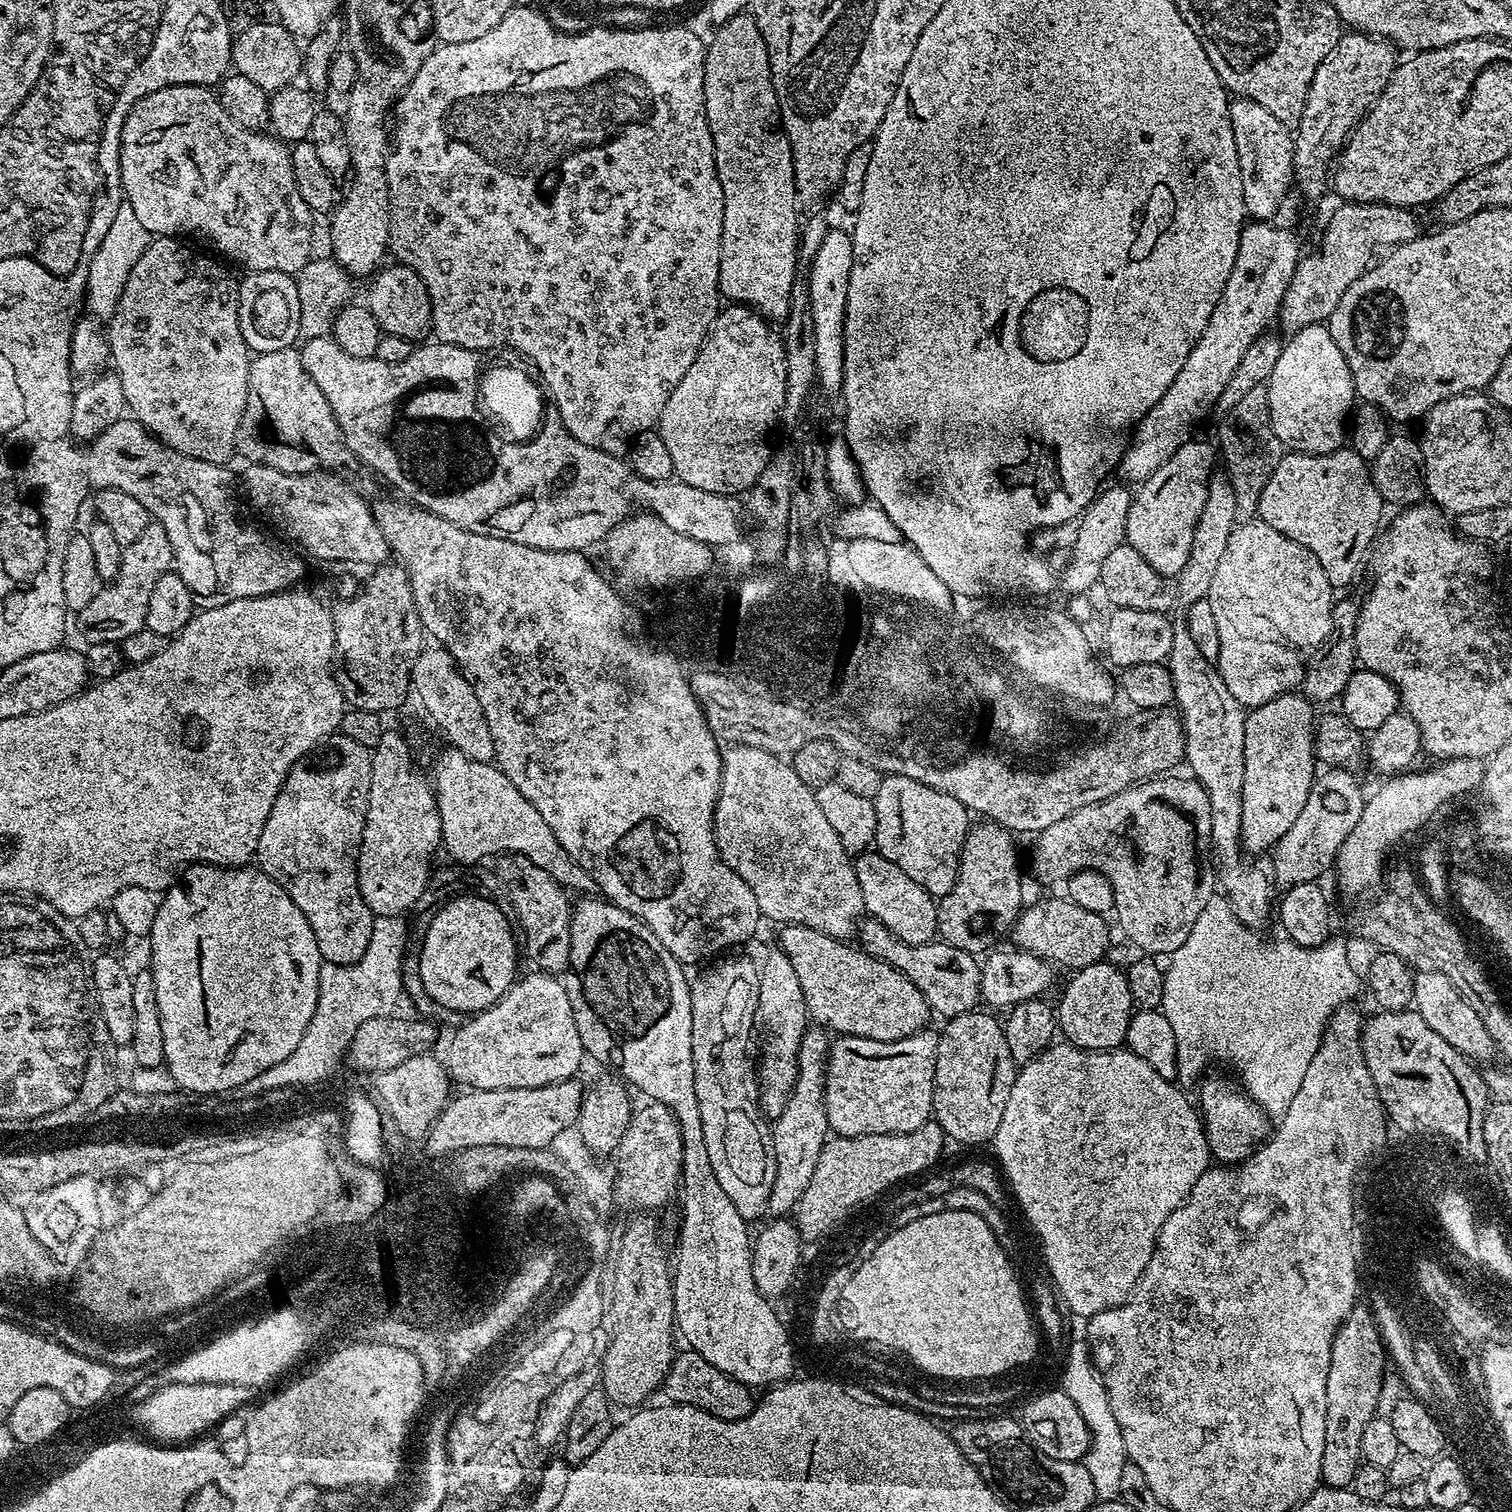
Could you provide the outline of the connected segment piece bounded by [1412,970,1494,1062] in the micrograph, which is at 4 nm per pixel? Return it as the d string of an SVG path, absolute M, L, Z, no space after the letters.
M1433 970L1425 971L1415 973L1412 985L1414 1008L1420 1013L1422 1022L1426 1022L1426 1026L1430 1026L1430 1030L1434 1030L1438 1038L1446 1038L1446 1042L1450 1042L1454 1050L1467 1056L1469 1061L1488 1060L1494 1056L1494 1045L1484 1020L1478 1016L1470 1003L1466 1002L1466 998L1454 988L1446 974Z

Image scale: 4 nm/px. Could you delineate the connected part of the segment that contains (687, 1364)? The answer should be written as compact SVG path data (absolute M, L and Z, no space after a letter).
M691 1350L677 1351L664 1379L662 1392L668 1395L665 1397L671 1403L701 1408L703 1412L709 1412L711 1416L716 1416L720 1420L741 1420L750 1415L754 1407L753 1389L718 1370L718 1366L710 1366L710 1362L702 1358L702 1354Z

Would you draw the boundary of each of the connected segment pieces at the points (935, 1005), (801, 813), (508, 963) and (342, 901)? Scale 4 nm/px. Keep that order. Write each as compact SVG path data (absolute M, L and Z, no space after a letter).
M868 918L859 925L859 947L875 960L881 960L896 968L918 986L918 990L926 998L929 1009L933 1013L941 1012L944 1018L961 1016L964 1012L971 1012L981 1003L980 990L981 965L973 953L955 948L943 942L929 942L927 944L907 944L898 937L892 936L886 926L875 918Z
M732 744L723 749L722 759L724 769L720 779L720 793L716 799L716 809L712 815L712 829L716 835L716 845L721 858L744 879L746 886L750 886L750 890L754 890L754 898L758 898L758 906L767 919L769 916L770 919L777 920L777 925L780 926L801 924L815 932L833 936L836 940L847 941L849 939L848 935L851 932L853 935L857 931L858 921L865 915L864 903L862 902L862 886L858 886L858 874L856 873L853 857L842 846L842 842L838 842L838 834L834 834L830 822L826 822L826 817L822 815L822 806L818 806L816 801L815 791L809 788L807 784L804 784L802 778L798 778L798 774L792 768L791 763L785 762L774 752L767 752L761 748L746 746L745 744Z
M483 895L478 896L460 896L457 900L452 900L437 916L433 915L429 922L428 933L425 934L424 943L420 947L420 976L424 993L429 996L435 1003L442 1005L444 1008L452 1009L459 1014L477 1014L488 1009L504 995L517 979L516 973L516 940L512 937L513 925L504 916L502 910L496 902L485 898Z
M344 740L341 745L340 761L333 768L297 766L290 769L262 826L254 860L259 871L265 872L275 884L282 886L282 890L290 894L294 906L302 910L306 922L310 922L310 930L314 930L321 957L330 964L353 964L360 960L362 954L366 954L374 919L359 892L356 879L357 848L367 816L372 752L358 746L358 742Z

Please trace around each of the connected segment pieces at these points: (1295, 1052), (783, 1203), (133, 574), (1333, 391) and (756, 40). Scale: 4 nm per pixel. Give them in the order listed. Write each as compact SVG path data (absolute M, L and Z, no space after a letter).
M1214 894L1206 902L1202 912L1198 914L1198 922L1194 922L1194 930L1190 930L1190 938L1186 938L1186 942L1182 942L1182 946L1178 946L1178 950L1171 952L1170 959L1167 961L1169 964L1166 964L1164 973L1162 1011L1174 1030L1174 1042L1178 1046L1178 1058L1181 1065L1204 1064L1207 1060L1216 1059L1225 1060L1226 1063L1233 1064L1236 1067L1237 1074L1240 1075L1241 1085L1239 1084L1239 1087L1264 1111L1265 1116L1279 1118L1286 1114L1290 1102L1294 1102L1294 1094L1298 1094L1298 1086L1302 1086L1302 1078L1306 1078L1306 1070L1310 1070L1310 1062L1320 1048L1320 1040L1324 1036L1324 1029L1328 1027L1328 1021L1332 1019L1332 1015L1336 1013L1337 1008L1347 1005L1351 1001L1348 999L1355 994L1356 972L1352 969L1352 960L1348 957L1347 946L1340 940L1328 938L1314 948L1289 947L1289 952L1277 964L1270 965L1265 970L1264 977L1260 980L1262 940L1252 940L1252 936L1248 936L1251 929L1244 932L1244 929L1247 928L1246 925L1242 928L1232 928L1232 919L1235 917L1229 901L1223 895L1220 897L1220 894Z
M819 1026L809 1027L801 1040L797 1054L797 1078L788 1102L772 1124L770 1132L770 1159L774 1165L774 1182L770 1190L767 1211L776 1218L783 1217L795 1209L802 1198L818 1158L830 1136L826 1110L824 1109L824 1074L828 1063L830 1036Z
M150 522L134 542L122 548L118 574L107 581L94 594L94 602L78 614L84 627L85 641L119 645L122 640L136 635L146 628L146 610L150 600L150 590L163 572L173 567L172 547L166 538L166 530L155 522Z
M1324 324L1306 326L1300 332L1291 333L1292 340L1280 349L1280 357L1266 385L1268 390L1268 413L1272 419L1272 429L1285 449L1294 452L1308 452L1311 456L1321 456L1335 452L1345 443L1344 415L1354 401L1352 375L1339 344L1329 334Z
M751 14L731 16L727 22L715 29L716 37L712 44L707 45L704 54L704 105L706 106L706 118L710 126L710 134L714 138L714 150L716 151L716 169L724 195L724 221L722 222L722 246L720 247L720 295L725 301L732 304L743 304L745 308L751 308L760 313L765 321L788 319L791 306L791 287L798 277L798 224L796 228L796 179L794 178L794 162L792 161L792 148L786 143L784 133L778 127L778 109L776 106L776 91L772 85L772 71L768 61L768 47L762 38L762 34L756 25L756 17Z

